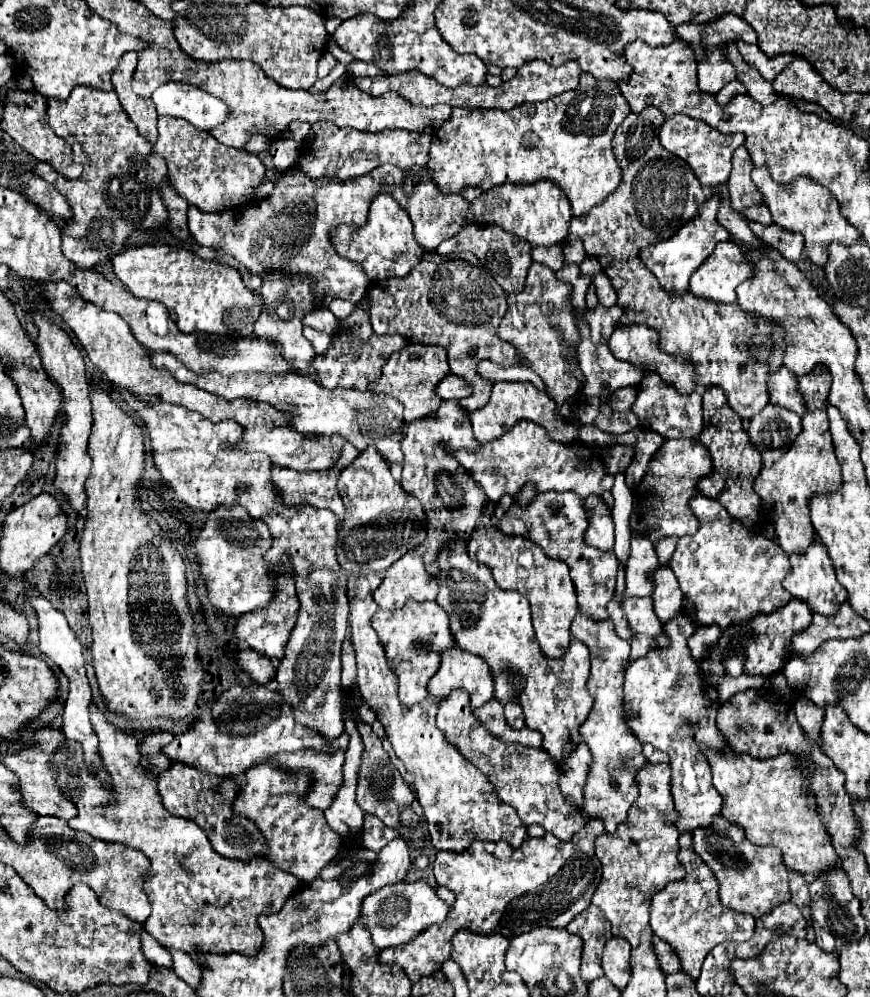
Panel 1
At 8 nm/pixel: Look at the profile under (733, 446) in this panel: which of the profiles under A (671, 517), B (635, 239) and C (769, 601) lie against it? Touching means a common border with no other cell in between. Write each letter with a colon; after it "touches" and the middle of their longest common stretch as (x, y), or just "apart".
A: touches (710, 463)
B: touches (727, 401)
C: touches (727, 511)

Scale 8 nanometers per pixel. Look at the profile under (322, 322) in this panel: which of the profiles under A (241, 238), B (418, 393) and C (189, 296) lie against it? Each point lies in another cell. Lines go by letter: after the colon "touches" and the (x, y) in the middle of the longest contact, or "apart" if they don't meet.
A: touches (321, 308)
B: apart
C: apart

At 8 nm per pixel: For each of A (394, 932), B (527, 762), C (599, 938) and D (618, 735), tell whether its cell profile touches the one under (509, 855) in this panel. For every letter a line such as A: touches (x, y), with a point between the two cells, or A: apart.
A: touches (418, 933)
B: touches (570, 837)
C: touches (577, 914)
D: touches (600, 820)

